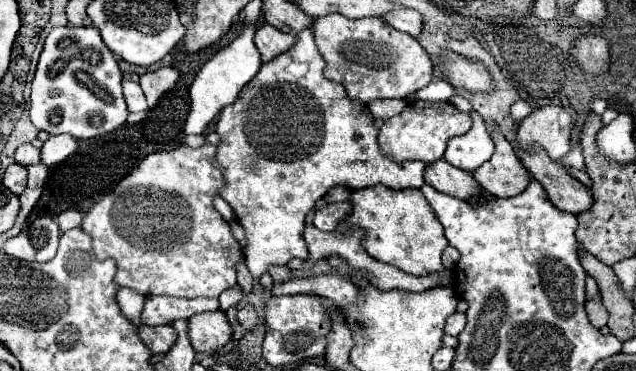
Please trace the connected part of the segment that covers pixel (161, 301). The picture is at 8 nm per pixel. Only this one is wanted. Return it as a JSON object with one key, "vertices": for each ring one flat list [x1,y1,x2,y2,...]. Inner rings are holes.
{"vertices":[[169,295,148,296,141,314,140,325,171,325,175,319,187,319,189,315,199,315,199,313,207,313,207,311,215,311,215,309,219,309,217,299,183,299,183,297]]}

